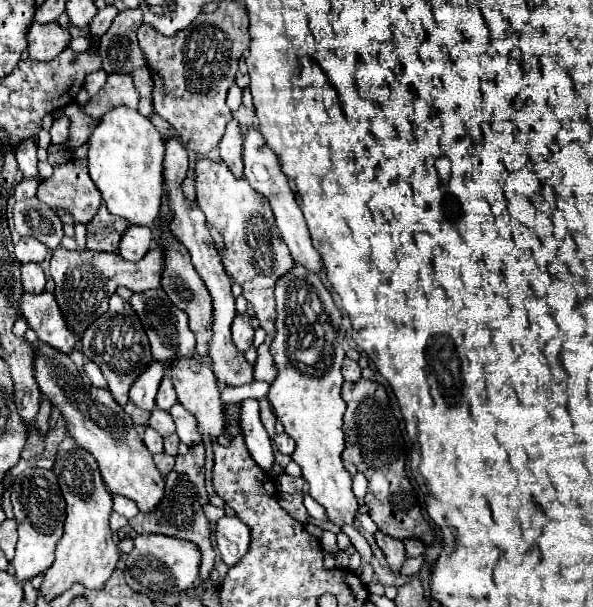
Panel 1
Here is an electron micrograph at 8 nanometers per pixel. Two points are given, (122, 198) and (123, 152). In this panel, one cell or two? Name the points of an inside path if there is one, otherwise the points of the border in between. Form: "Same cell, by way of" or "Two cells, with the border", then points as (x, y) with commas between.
Same cell, by way of (116, 174)

